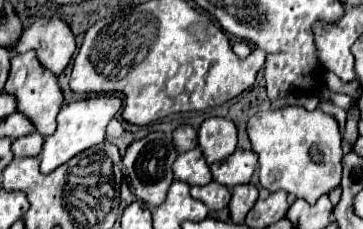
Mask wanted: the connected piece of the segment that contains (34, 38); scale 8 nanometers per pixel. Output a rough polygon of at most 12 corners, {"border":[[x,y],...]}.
{"border":[[40,17],[16,49],[34,49],[40,63],[60,75],[74,35],[60,17]]}

